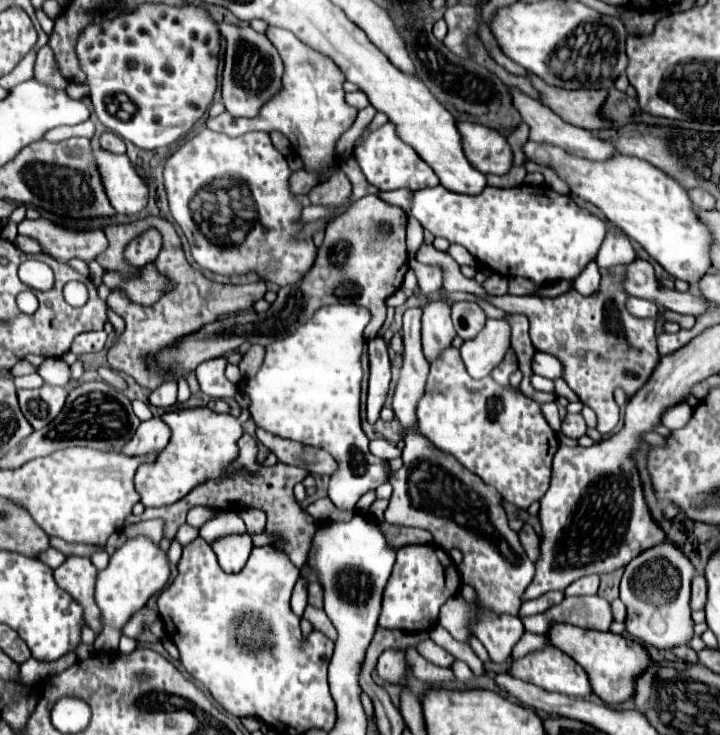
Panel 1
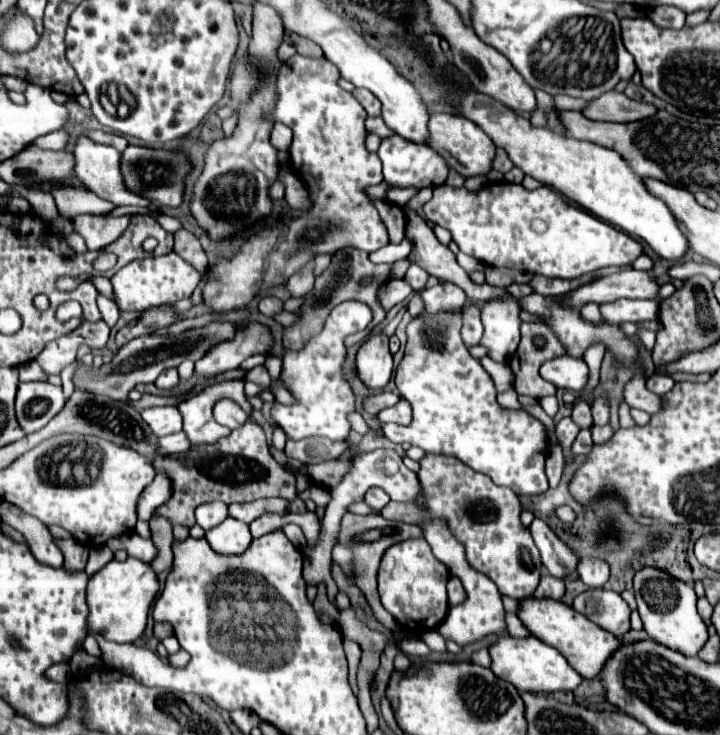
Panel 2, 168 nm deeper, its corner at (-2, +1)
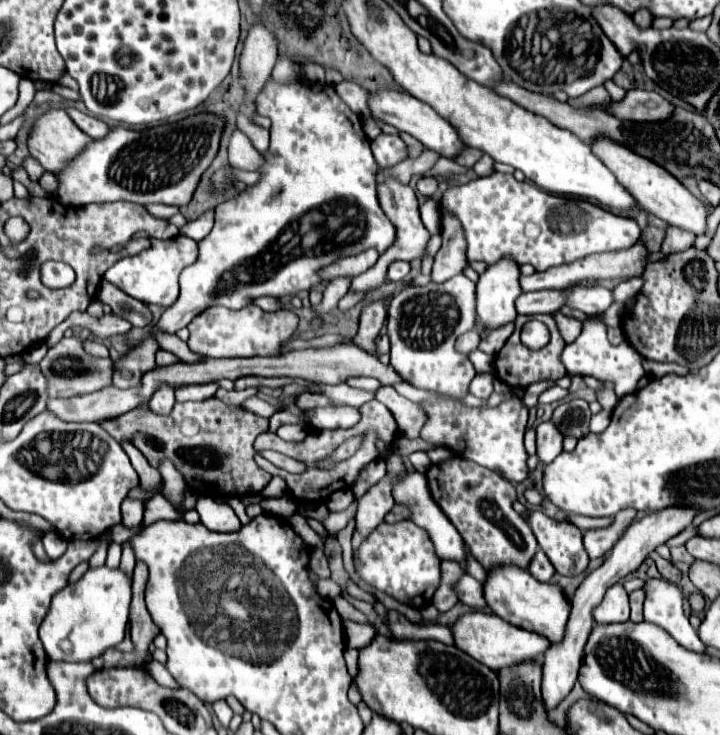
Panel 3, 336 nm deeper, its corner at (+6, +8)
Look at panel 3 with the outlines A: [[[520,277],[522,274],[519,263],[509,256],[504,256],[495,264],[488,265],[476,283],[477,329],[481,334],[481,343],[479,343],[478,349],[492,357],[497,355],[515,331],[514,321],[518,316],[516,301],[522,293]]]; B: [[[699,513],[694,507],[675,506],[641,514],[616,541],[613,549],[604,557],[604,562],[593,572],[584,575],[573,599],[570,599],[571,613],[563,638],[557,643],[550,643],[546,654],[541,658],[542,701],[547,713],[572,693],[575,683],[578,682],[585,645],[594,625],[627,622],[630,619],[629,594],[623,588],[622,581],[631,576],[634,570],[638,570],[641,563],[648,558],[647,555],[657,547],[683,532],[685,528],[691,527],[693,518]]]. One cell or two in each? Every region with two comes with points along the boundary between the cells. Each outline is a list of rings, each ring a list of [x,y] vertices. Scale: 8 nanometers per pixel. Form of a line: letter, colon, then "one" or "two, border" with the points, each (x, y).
A: two, border (513, 322), (507, 322), (491, 329), (484, 329), (478, 324)
B: two, border (621, 582), (613, 584), (604, 593), (602, 599), (592, 611), (596, 623)

